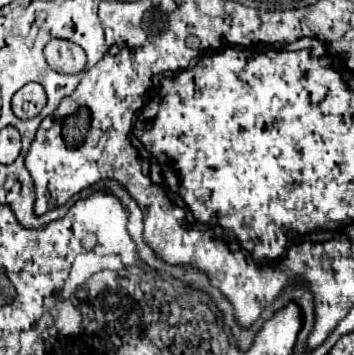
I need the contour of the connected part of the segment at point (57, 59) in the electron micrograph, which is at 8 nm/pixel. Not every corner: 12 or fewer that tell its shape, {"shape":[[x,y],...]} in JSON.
{"shape":[[69,40],[45,46],[47,64],[61,74],[85,68],[85,52]]}

